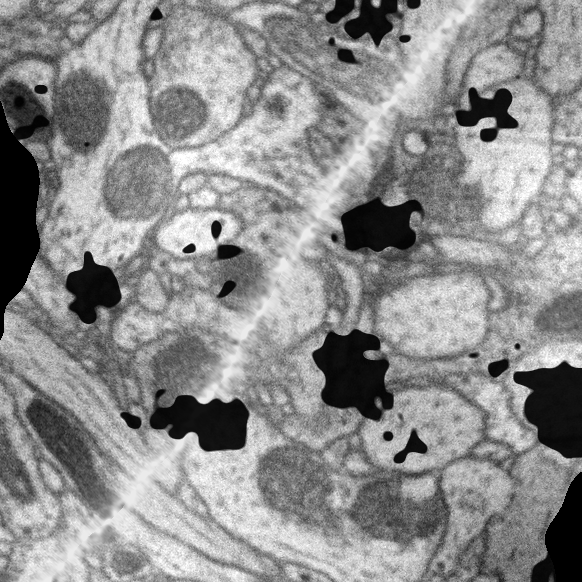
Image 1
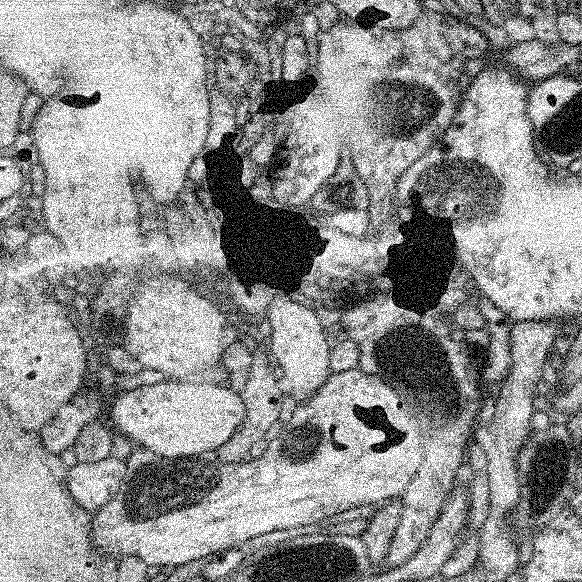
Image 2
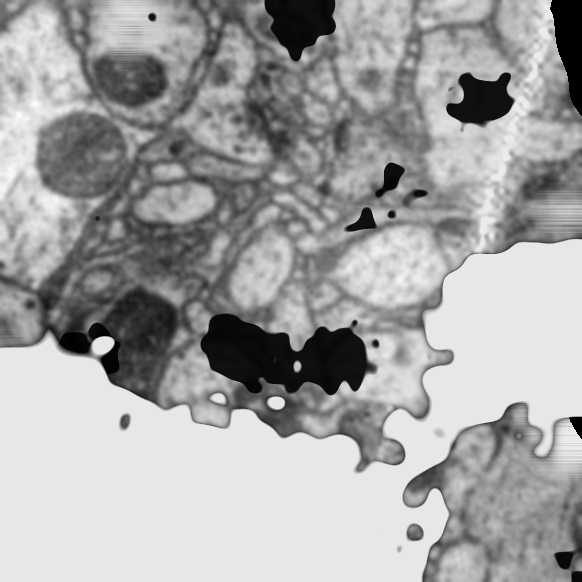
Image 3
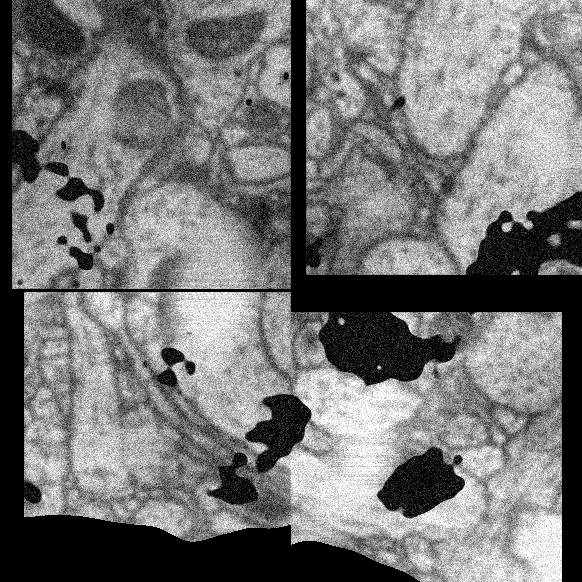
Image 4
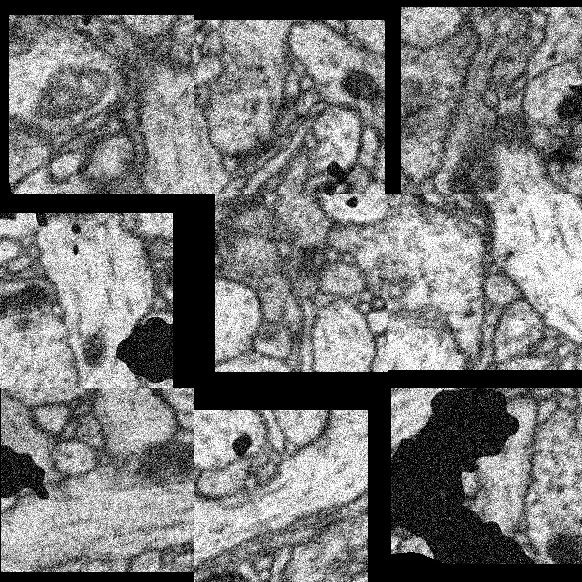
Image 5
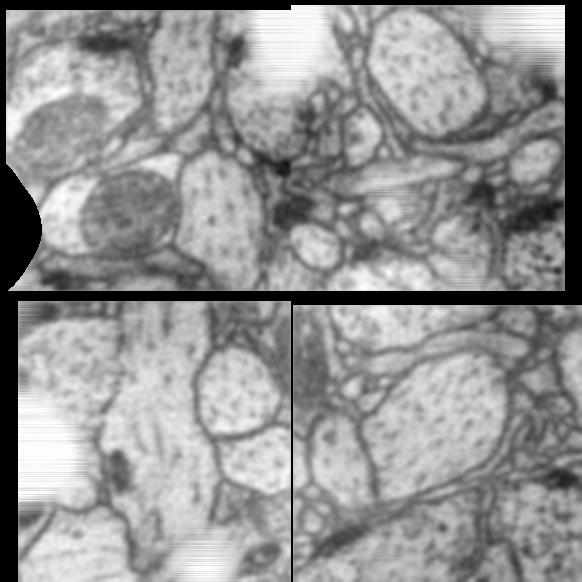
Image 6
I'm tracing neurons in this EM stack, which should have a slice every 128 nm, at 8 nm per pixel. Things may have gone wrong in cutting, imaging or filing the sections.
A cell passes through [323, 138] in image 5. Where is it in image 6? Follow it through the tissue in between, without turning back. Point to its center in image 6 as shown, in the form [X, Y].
[363, 133]

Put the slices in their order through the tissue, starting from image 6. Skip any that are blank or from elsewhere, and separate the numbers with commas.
6, 5, 4, 2, 3, 1

